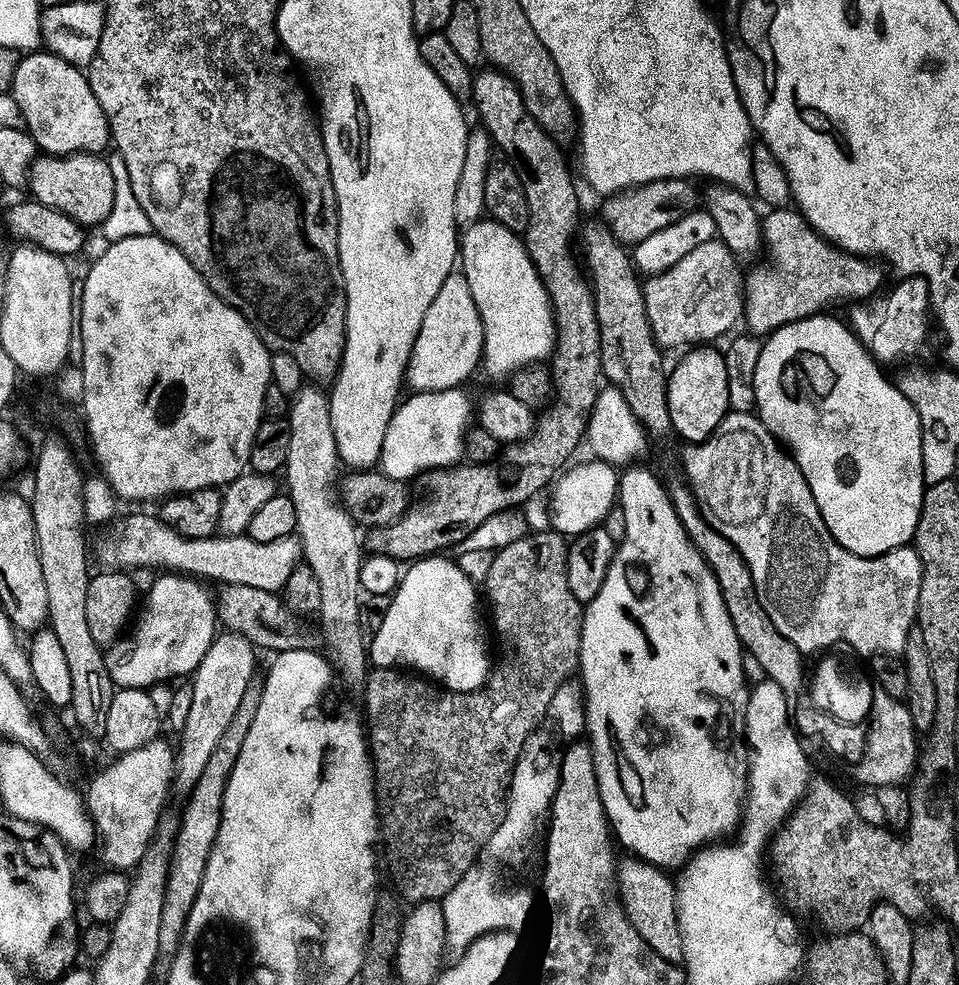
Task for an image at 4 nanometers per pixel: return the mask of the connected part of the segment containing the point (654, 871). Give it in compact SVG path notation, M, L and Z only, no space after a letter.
M639 858L621 859L616 869L618 899L624 905L624 913L638 930L640 937L671 964L679 965L684 959L682 950L682 934L678 930L678 914L676 913L676 886L673 877L663 868L655 864L647 864Z

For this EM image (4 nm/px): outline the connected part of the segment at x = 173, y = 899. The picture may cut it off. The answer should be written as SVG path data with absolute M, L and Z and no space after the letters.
M253 682L242 694L242 706L238 706L238 714L234 714L234 722L226 726L226 734L222 734L222 742L214 746L214 754L210 754L210 762L206 762L206 770L202 778L192 787L187 795L188 805L180 816L180 829L176 832L176 845L170 848L170 871L168 885L164 891L162 918L158 930L158 946L161 957L171 962L180 948L180 940L184 936L184 927L188 921L190 910L197 907L196 895L200 892L200 883L204 880L212 860L212 845L216 843L216 835L220 832L220 807L224 801L224 791L228 785L230 774L234 770L234 762L238 762L238 750L250 730L251 723L258 710L261 685Z

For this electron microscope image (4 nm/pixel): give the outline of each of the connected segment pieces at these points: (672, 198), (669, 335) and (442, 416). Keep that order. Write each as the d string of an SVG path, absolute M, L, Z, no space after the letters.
M666 178L649 184L636 184L633 188L607 197L603 203L602 223L610 229L617 242L625 246L635 246L650 238L650 234L658 234L658 230L697 211L698 192L696 196L696 188L688 178Z
M719 238L702 242L702 246L694 246L686 258L678 258L674 266L664 272L649 275L643 281L644 305L648 321L652 327L652 337L661 349L683 346L696 346L701 342L716 342L737 323L741 323L744 314L744 276L738 265L737 256L728 249Z
M447 388L441 392L418 392L409 395L409 400L405 399L403 403L397 407L395 414L390 418L390 426L386 426L386 438L382 442L382 450L380 451L380 462L378 465L379 471L386 473L390 478L395 480L402 480L405 482L411 481L413 478L420 475L421 472L427 472L429 468L446 468L455 465L457 461L463 457L464 454L464 437L470 427L470 421L468 419L473 419L474 416L474 404L468 401L468 396L464 393L464 390L460 388Z

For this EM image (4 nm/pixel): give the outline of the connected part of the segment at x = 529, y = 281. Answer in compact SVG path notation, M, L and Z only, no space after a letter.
M481 218L475 224L463 229L458 240L458 260L470 286L470 292L474 294L478 314L484 323L483 371L486 370L494 379L503 381L520 368L547 361L556 342L552 302L548 299L548 291L545 290L536 267L532 265L528 251L524 249L523 239L496 220Z

